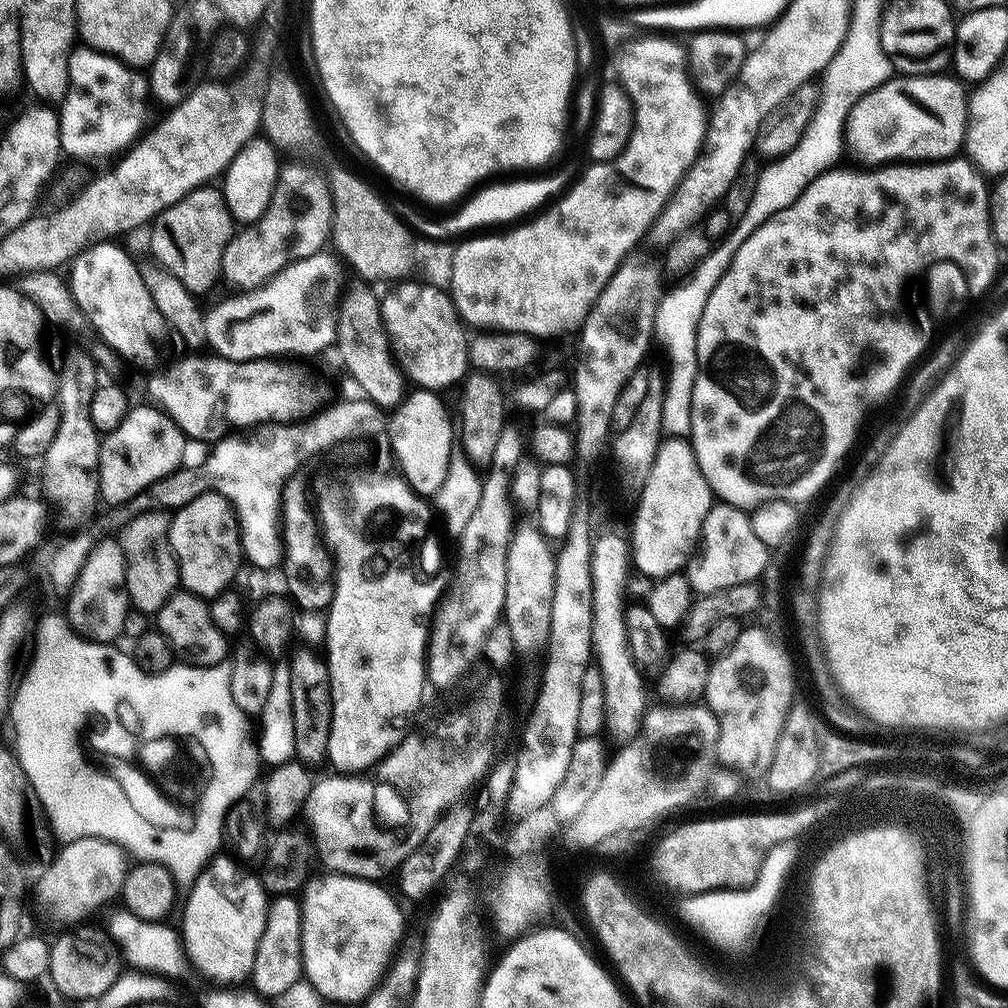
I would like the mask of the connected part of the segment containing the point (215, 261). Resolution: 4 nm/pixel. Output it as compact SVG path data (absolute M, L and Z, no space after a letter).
M216 186L195 188L174 206L162 210L151 221L152 252L157 264L173 272L193 294L208 292L221 279L224 251L234 235L234 221L224 201L223 191Z

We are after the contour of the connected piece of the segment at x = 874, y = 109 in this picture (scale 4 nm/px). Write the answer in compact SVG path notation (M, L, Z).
M893 76L864 95L853 106L845 124L845 145L849 153L852 152L866 166L884 166L895 162L939 162L955 157L959 153L957 150L963 147L968 124L968 92L959 79L949 76Z

